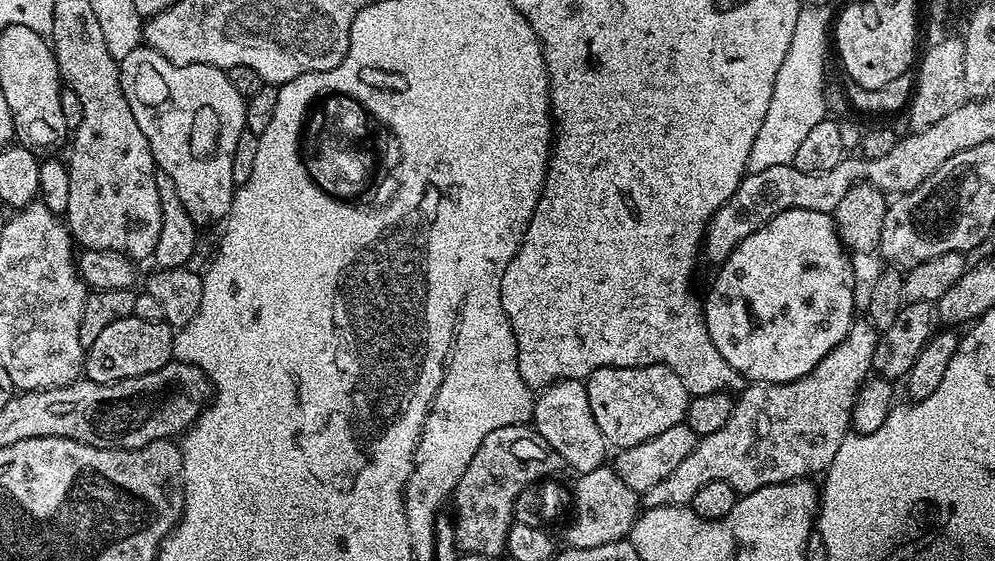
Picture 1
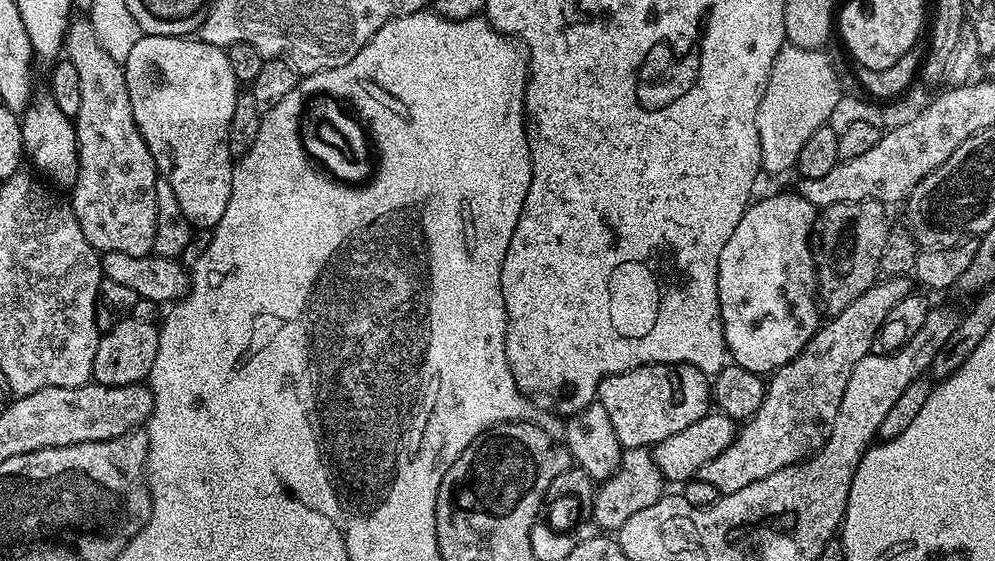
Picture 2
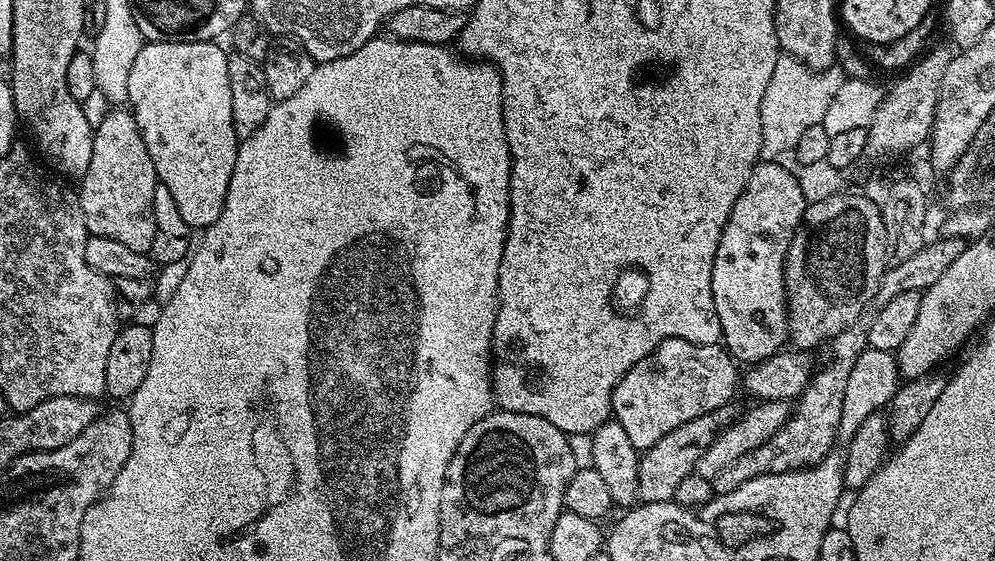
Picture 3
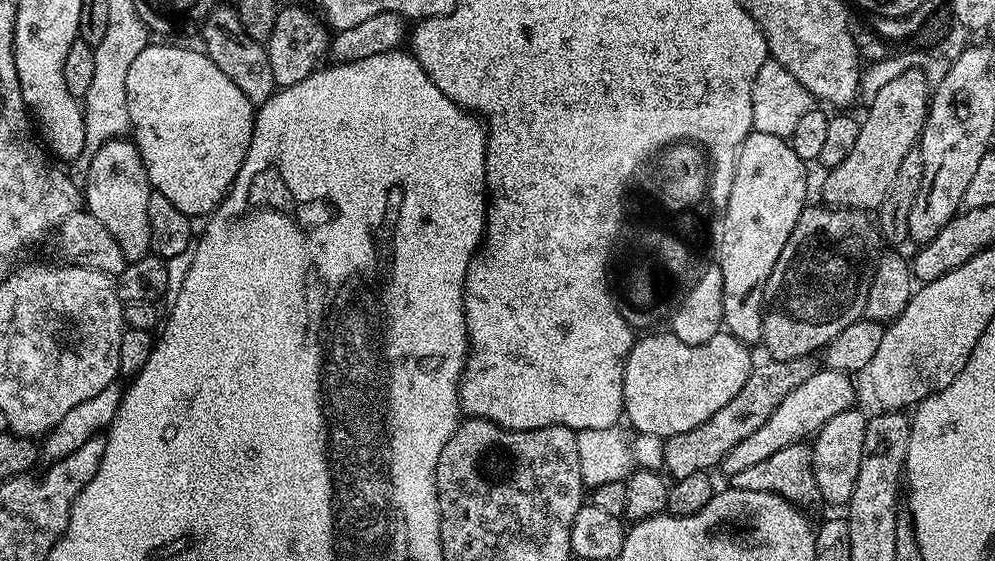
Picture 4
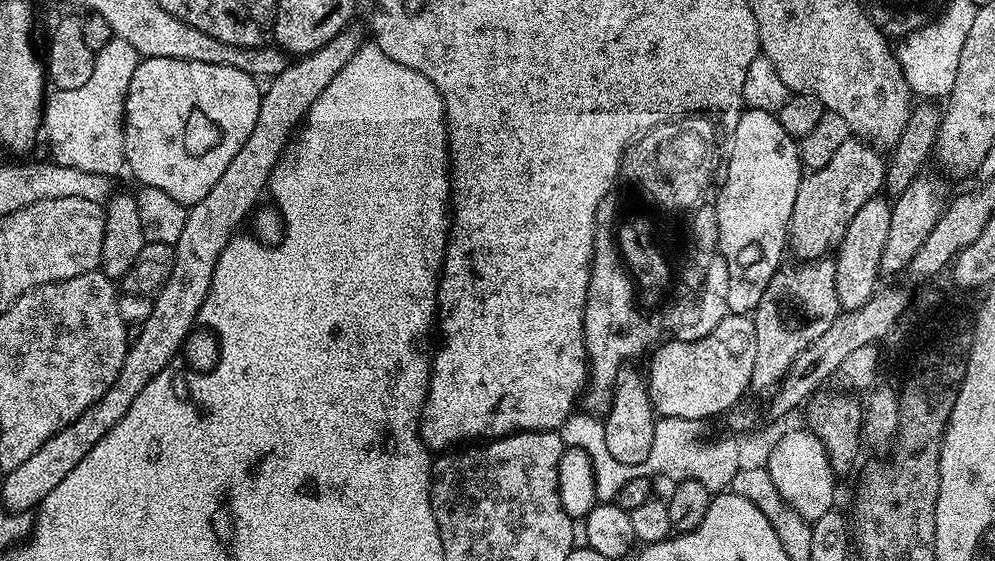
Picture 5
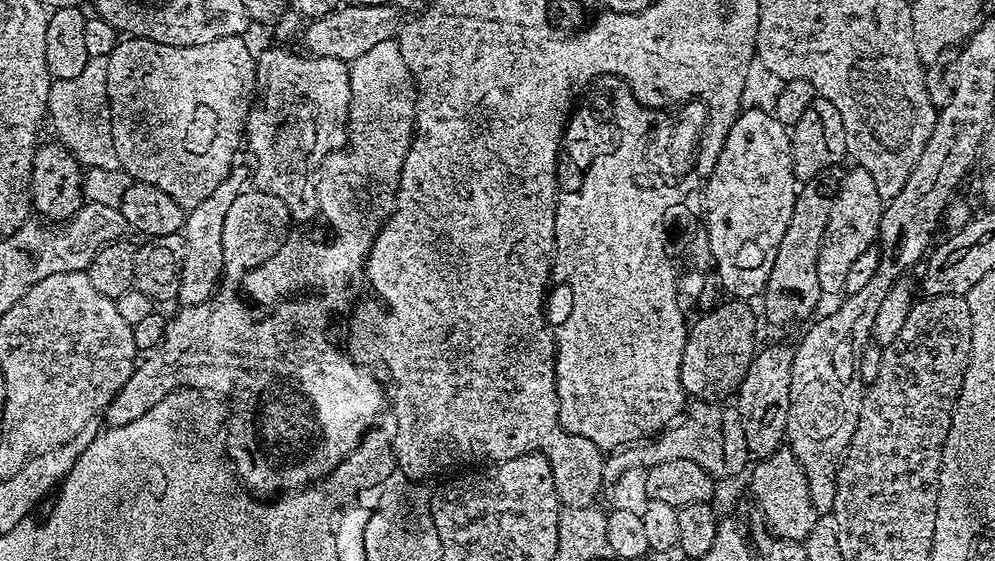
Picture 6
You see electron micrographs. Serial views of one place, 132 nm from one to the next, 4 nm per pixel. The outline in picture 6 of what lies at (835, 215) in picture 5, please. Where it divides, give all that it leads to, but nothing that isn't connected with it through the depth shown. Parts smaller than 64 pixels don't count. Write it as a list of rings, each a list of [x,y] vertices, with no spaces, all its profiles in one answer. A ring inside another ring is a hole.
[[[804,186],[797,191],[786,234],[782,234],[782,242],[778,242],[778,254],[774,254],[774,266],[770,266],[770,278],[762,293],[764,316],[776,328],[784,328],[787,324],[803,325],[815,310],[816,303],[822,300],[818,286],[818,250],[832,202],[829,193],[819,192],[814,187]]]

